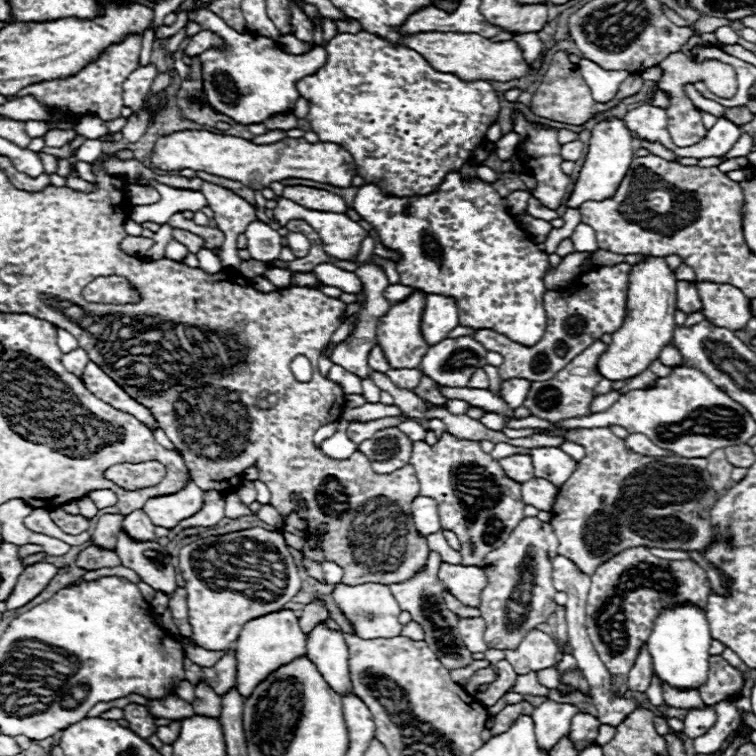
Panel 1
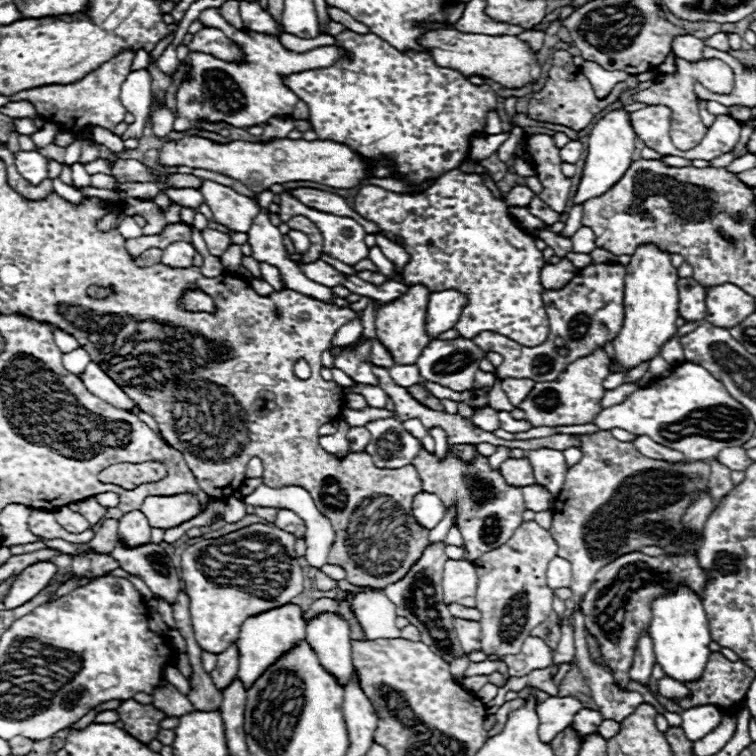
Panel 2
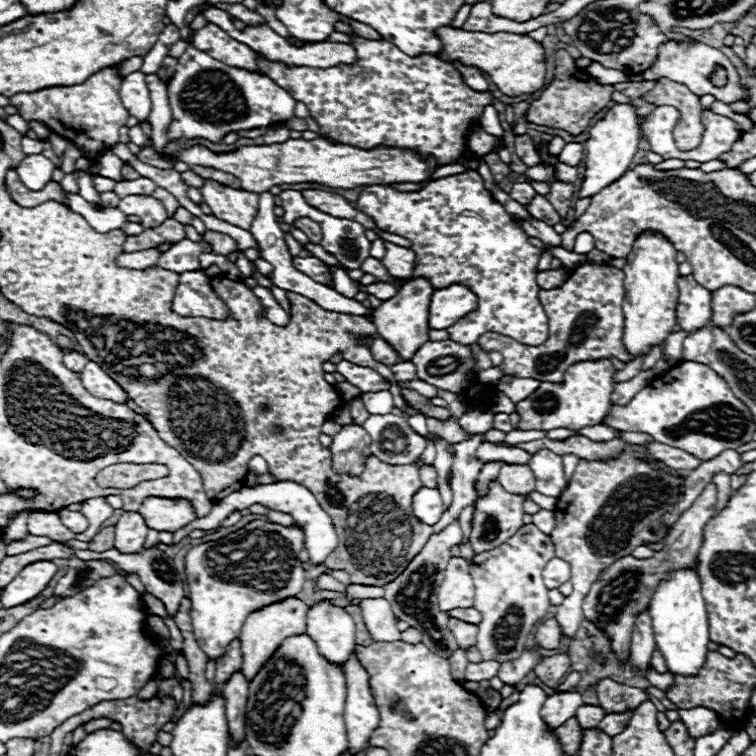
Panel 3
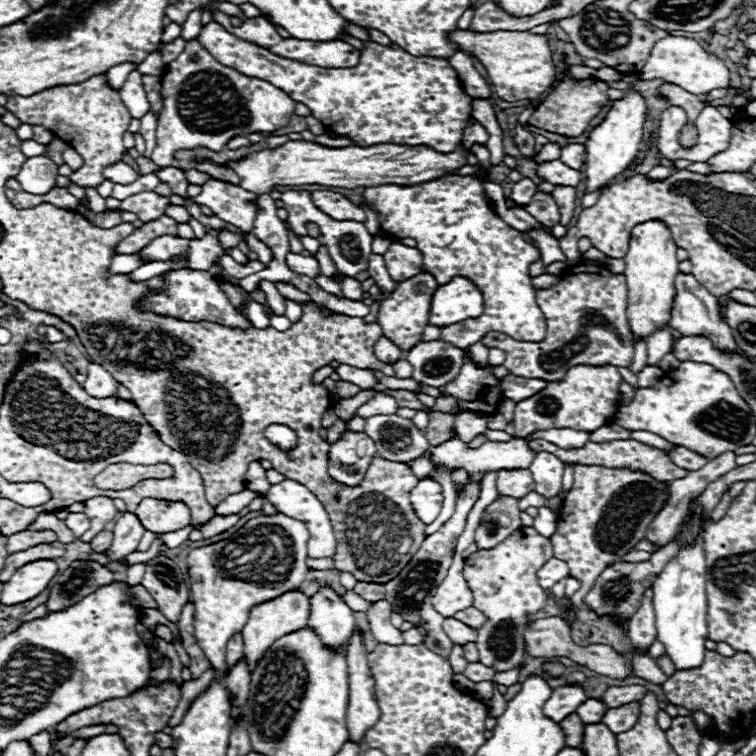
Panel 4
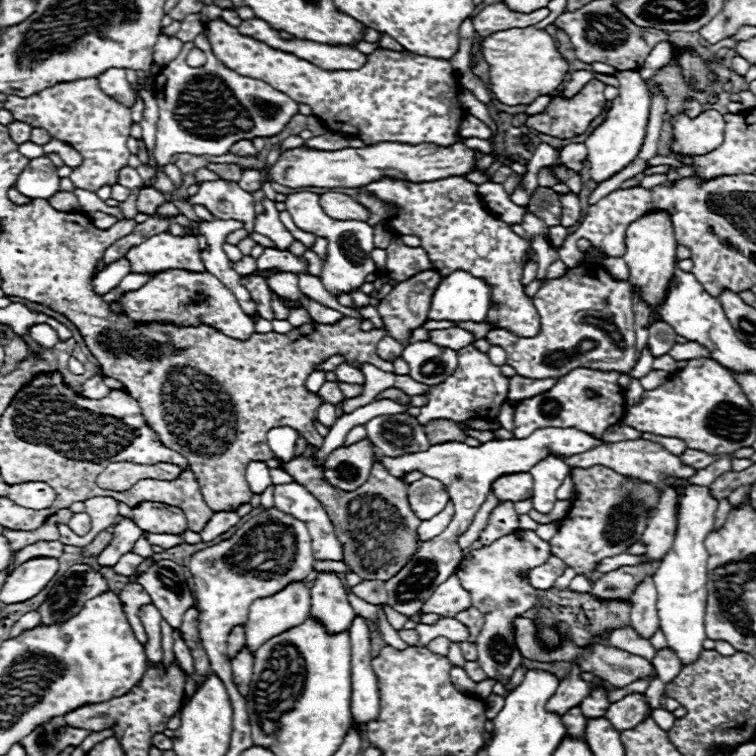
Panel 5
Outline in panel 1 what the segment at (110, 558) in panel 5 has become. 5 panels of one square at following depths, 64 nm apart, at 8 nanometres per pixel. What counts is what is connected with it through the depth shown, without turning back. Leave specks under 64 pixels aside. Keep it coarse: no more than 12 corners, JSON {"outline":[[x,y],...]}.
{"outline":[[142,510],[124,516],[134,540],[156,540],[156,526]]}

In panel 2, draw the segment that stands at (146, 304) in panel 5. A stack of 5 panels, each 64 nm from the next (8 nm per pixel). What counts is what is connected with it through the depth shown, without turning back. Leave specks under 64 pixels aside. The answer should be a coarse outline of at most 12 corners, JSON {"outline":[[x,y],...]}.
{"outline":[[187,290],[178,302],[190,312],[212,312],[212,298],[200,290]]}

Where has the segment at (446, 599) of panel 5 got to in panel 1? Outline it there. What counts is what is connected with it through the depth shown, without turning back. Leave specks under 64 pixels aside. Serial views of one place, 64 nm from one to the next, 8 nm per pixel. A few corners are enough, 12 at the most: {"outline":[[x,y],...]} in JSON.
{"outline":[[442,564],[440,580],[462,604],[480,606],[478,566]]}

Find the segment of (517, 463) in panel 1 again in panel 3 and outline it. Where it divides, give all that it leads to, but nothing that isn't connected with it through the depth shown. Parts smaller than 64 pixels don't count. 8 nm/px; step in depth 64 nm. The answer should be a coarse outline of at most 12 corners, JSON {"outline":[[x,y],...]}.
{"outline":[[504,464],[498,480],[504,490],[528,494],[534,474],[528,464]]}

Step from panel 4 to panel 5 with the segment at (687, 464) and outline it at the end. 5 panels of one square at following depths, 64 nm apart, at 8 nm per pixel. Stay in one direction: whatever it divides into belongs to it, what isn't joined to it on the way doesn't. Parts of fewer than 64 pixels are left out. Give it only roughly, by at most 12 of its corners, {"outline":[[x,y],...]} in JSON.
{"outline":[[690,450],[680,454],[680,462],[696,468],[706,468],[720,456]]}

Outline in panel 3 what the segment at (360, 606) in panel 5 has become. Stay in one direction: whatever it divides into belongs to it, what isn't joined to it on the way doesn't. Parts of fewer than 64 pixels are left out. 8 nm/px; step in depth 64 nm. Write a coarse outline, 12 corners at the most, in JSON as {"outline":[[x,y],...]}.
{"outline":[[320,574],[316,584],[320,590],[346,593],[344,584],[328,574]]}

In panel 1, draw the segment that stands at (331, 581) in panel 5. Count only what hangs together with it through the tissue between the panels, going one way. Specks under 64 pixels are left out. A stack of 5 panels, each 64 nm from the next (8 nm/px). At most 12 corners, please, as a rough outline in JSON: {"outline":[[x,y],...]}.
{"outline":[[318,624],[306,638],[308,658],[342,696],[352,688],[348,648]]}

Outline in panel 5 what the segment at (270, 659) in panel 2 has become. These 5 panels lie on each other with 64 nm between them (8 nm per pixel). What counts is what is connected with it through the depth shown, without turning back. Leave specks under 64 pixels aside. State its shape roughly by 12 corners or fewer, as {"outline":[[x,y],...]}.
{"outline":[[292,582],[252,602],[244,624],[246,648],[260,644],[310,614],[310,590]]}

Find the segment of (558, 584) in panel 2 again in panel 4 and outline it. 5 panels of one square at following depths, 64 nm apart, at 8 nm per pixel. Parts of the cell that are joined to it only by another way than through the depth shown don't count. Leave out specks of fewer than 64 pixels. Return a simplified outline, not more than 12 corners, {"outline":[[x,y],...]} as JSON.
{"outline":[[552,558],[538,570],[538,584],[550,590],[570,574],[564,560]]}

